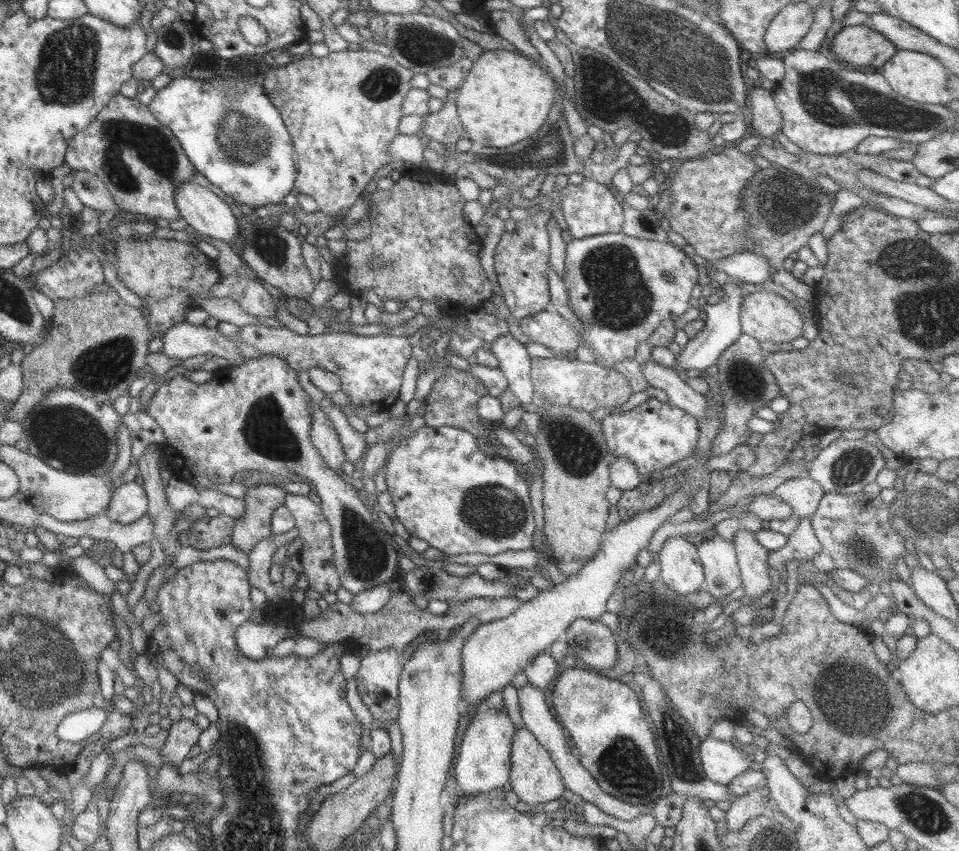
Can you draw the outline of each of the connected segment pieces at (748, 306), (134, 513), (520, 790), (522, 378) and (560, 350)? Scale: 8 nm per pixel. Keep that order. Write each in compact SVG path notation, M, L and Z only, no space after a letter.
M759 290L745 295L741 300L738 320L740 334L746 334L757 342L769 341L775 344L791 342L801 336L802 322L792 303L773 291Z
M135 481L126 482L112 492L105 516L112 522L127 525L145 515L146 505L141 486Z
M515 727L515 733L511 737L511 755L509 755L509 784L511 791L517 795L517 799L528 804L532 808L540 808L544 802L559 799L563 795L563 782L553 766L547 751L535 740L525 727Z
M506 333L497 336L488 348L497 359L498 369L507 382L507 390L521 404L531 403L533 388L530 380L530 356L525 345Z
M540 311L518 320L518 326L530 342L545 346L555 356L573 354L580 335L561 315Z

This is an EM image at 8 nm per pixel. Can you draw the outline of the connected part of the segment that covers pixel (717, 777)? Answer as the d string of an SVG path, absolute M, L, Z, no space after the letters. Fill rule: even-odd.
M711 737L700 740L698 757L705 778L723 786L749 769L752 762L749 755L735 748L729 741L719 741Z

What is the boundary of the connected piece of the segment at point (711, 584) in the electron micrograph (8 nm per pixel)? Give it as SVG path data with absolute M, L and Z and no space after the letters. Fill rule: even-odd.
M719 536L711 540L698 538L696 553L704 575L703 590L714 600L731 594L740 586L739 572L735 563L731 541Z

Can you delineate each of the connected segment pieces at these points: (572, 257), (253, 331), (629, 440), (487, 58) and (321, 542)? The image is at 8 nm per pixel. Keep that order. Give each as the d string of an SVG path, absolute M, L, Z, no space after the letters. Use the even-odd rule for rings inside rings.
M609 232L607 234L597 234L595 236L589 236L585 238L573 238L565 244L565 258L563 269L563 284L565 285L565 293L567 293L567 301L569 309L573 312L573 315L579 319L581 325L583 325L584 332L581 333L581 341L589 347L589 351L595 355L595 363L601 365L603 368L613 368L613 365L617 361L623 361L623 359L633 359L635 355L635 347L640 342L646 342L647 337L653 332L653 329L661 321L671 319L674 322L675 318L685 313L693 301L690 297L691 288L697 284L698 273L695 269L695 264L691 258L687 257L687 254L683 253L681 249L675 247L670 242L657 242L657 240L643 240L641 238L635 238L633 236L625 236L621 232Z
M261 324L247 325L237 330L237 340L253 346L260 354L273 354L281 358L294 371L317 367L339 378L339 390L349 398L352 416L367 418L375 412L388 412L399 394L399 385L405 364L411 356L409 336L387 334L367 336L356 333L321 333L299 335L287 327L267 327Z
M648 397L644 402L599 421L607 452L613 457L627 457L640 478L667 469L675 461L689 457L695 450L699 426L697 419L680 408Z
M485 50L456 90L458 120L471 142L505 148L535 134L555 104L554 84L542 68L526 57L507 50Z
M288 494L283 502L284 508L289 512L294 521L294 528L297 530L297 537L301 540L301 549L298 560L302 565L302 573L307 580L309 590L320 592L335 592L339 588L337 570L332 562L332 549L330 546L330 529L327 522L321 515L320 507L309 500L307 496L293 496Z

